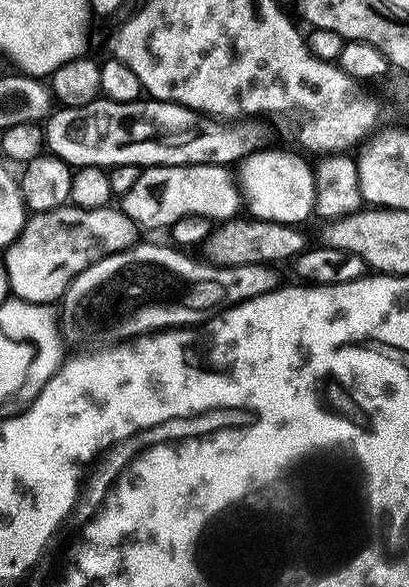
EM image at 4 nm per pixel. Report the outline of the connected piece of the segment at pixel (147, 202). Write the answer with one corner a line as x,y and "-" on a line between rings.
191,164
190,166
147,166
144,167
131,187
131,192
120,195
119,209
138,227
149,230
161,230
173,226
175,220
183,220
183,216
203,216
214,220
232,219
242,209
243,199
234,175
224,166
208,166
207,164

